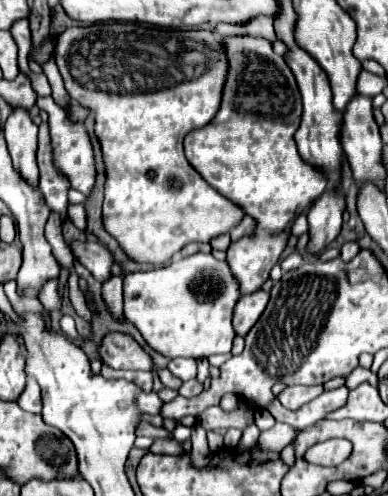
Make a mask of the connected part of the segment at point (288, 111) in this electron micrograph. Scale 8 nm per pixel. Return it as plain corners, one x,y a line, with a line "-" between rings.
232,36
224,38
224,44
230,72
222,106
208,126
186,136
184,150
188,162
214,190
256,220
254,236
242,236
228,248
228,264
240,280
242,294
252,294
268,280
272,266
280,260
284,242
276,242
278,236
322,196
328,176
298,154
294,132
300,126
302,98
284,58
258,36

